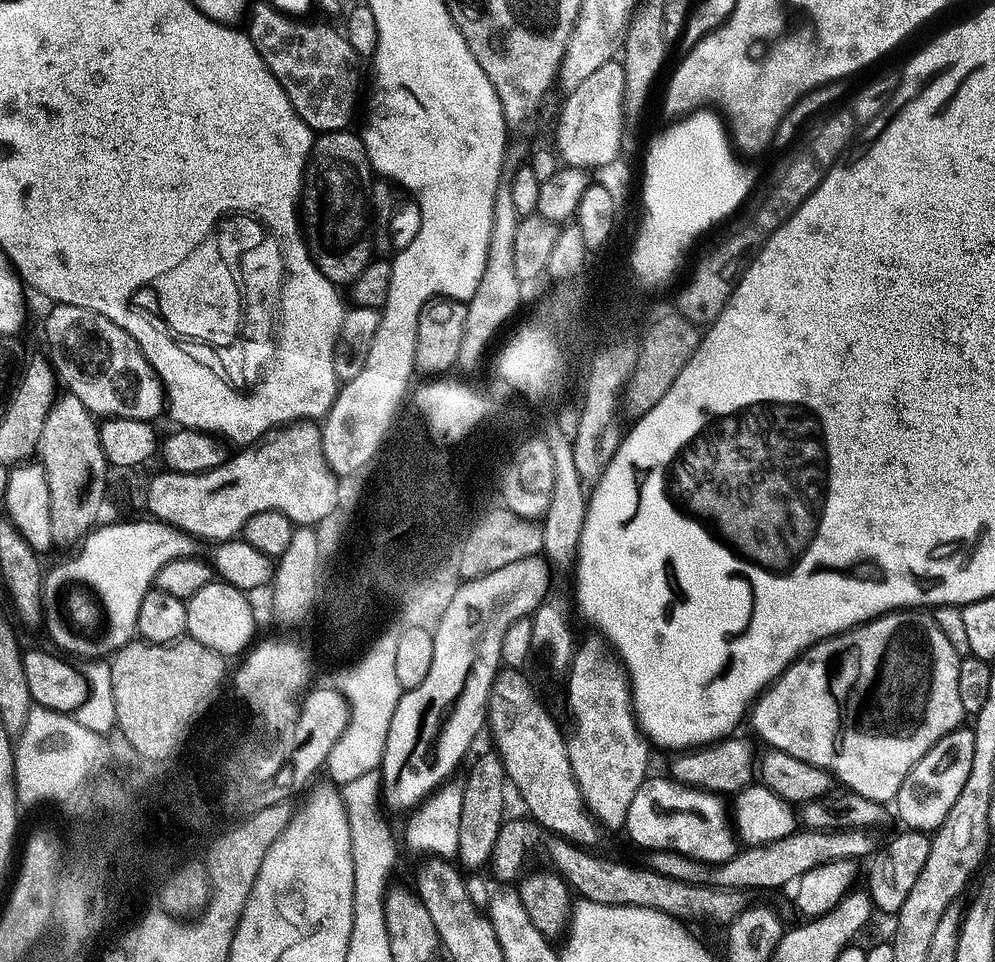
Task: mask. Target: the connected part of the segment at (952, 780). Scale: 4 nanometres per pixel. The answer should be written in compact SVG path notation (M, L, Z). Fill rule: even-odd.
M961 726L955 732L943 736L914 766L914 770L910 770L894 801L894 809L900 815L905 829L929 834L935 834L939 830L942 822L946 822L950 810L954 810L958 798L962 798L966 782L970 782L970 770L974 770L975 749L975 731L971 727Z

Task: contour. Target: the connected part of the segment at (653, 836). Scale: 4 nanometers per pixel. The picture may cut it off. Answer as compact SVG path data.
M649 778L638 790L626 825L626 833L648 852L674 852L702 864L728 864L736 853L736 840L725 801L701 788L686 788L671 779Z

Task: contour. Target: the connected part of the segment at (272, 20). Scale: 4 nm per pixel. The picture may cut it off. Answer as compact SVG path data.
M264 2L264 4L255 3L251 12L248 16L248 25L249 28L246 28L247 35L250 36L252 45L255 49L258 50L259 56L262 58L265 66L274 74L275 78L278 80L279 84L282 86L285 94L291 100L291 105L294 106L295 112L303 122L314 134L324 135L326 133L332 132L343 132L347 131L351 126L356 114L356 108L358 106L358 96L360 94L360 57L352 46L350 46L347 37L340 31L336 32L334 29L328 26L314 26L312 24L306 24L307 21L297 20L293 17L288 17L284 12L278 11L276 8L273 8L271 3Z

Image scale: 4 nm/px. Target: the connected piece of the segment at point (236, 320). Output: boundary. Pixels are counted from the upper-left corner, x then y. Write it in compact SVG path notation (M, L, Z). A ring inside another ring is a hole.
M201 240L199 247L193 246L192 256L188 256L180 264L172 264L169 272L164 272L164 280L160 280L160 308L164 308L164 316L172 320L172 328L176 332L184 332L184 336L196 336L196 340L212 340L212 344L228 344L228 340L237 340L243 319L243 297L241 288L234 288L232 276L228 272L220 272L220 256L216 256L216 248Z

